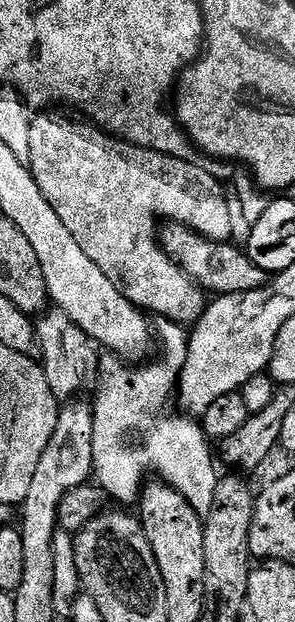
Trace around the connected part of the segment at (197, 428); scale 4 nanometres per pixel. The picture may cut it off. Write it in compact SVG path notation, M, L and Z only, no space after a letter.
M172 318L162 319L159 324L161 325L156 325L155 328L159 348L161 344L161 357L158 360L150 359L148 362L141 362L134 366L112 354L105 354L100 357L99 381L95 386L97 397L92 397L91 400L93 425L95 426L95 434L93 435L95 480L106 497L113 499L114 496L121 503L118 505L136 505L143 491L143 485L146 483L145 475L148 474L149 468L154 468L161 475L158 477L164 483L172 486L179 494L183 494L183 498L187 498L187 502L191 502L191 506L196 512L208 514L213 509L213 499L219 479L215 452L214 449L213 452L209 449L211 441L196 419L185 414L165 416L165 407L168 406L169 399L174 399L177 381L187 362L189 332Z

